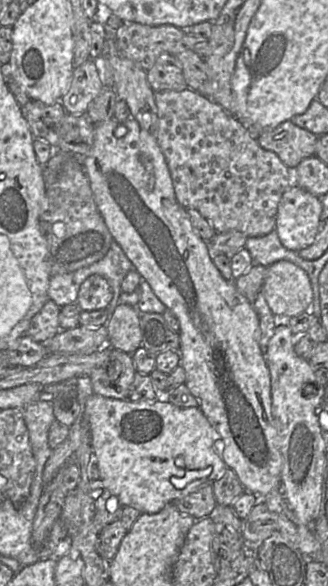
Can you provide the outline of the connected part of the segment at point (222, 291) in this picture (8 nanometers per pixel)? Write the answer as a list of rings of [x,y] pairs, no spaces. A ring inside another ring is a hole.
[[[129,117],[123,124],[128,129],[127,134],[122,138],[115,136],[115,130],[120,123],[110,118],[94,126],[94,142],[88,155],[82,158],[82,164],[89,179],[97,208],[102,215],[104,222],[113,239],[122,248],[125,255],[132,262],[134,269],[139,273],[142,280],[146,280],[154,294],[170,309],[180,322],[180,365],[184,368],[186,379],[185,385],[191,394],[198,400],[199,408],[208,419],[214,429],[214,436],[220,437],[224,443],[223,460],[227,468],[232,469],[238,476],[245,491],[255,494],[260,499],[267,496],[272,490],[281,487],[281,469],[283,457],[281,453],[280,431],[272,412],[271,379],[264,354],[260,348],[260,328],[258,315],[251,304],[236,288],[234,281],[224,279],[209,253],[207,241],[203,240],[192,226],[186,209],[181,206],[176,198],[170,171],[165,157],[160,149],[155,135],[140,127],[134,117]]]

